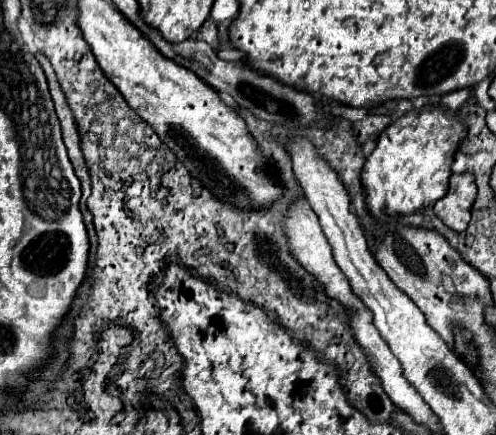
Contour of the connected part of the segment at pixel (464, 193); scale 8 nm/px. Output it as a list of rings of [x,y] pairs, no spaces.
[[[462,172],[450,176],[450,190],[434,204],[434,214],[452,230],[462,232],[470,222],[470,210],[476,200],[474,174]]]

